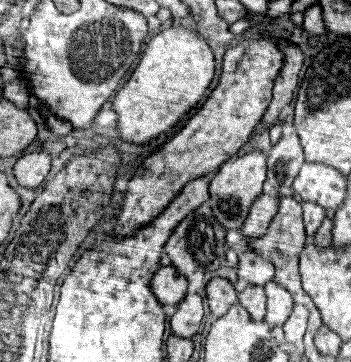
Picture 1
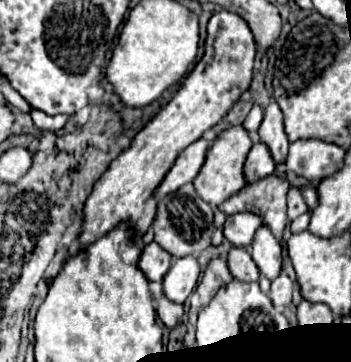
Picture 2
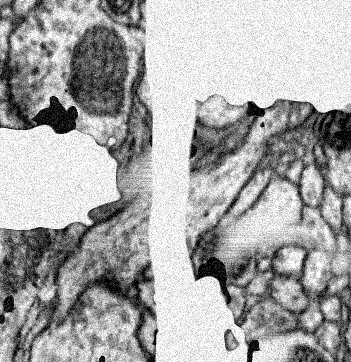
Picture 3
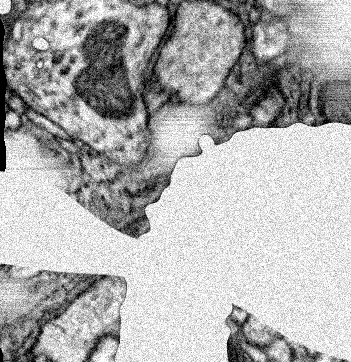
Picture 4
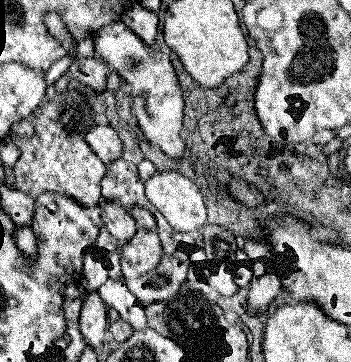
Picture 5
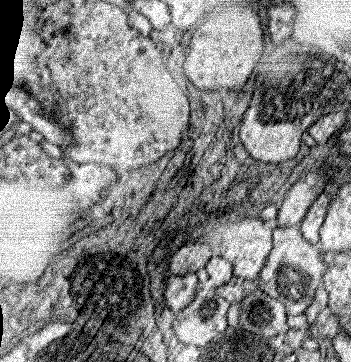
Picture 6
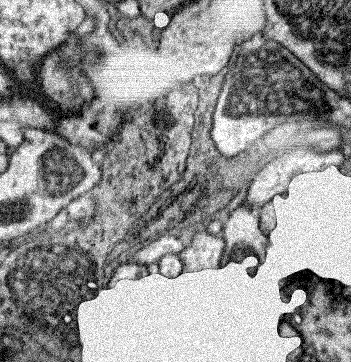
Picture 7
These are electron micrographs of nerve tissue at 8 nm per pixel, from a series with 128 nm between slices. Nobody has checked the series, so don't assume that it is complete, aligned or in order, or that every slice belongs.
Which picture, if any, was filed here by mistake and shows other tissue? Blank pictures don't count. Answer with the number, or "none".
none

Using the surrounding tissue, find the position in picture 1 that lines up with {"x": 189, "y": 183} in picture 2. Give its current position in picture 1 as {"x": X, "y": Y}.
{"x": 203, "y": 211}

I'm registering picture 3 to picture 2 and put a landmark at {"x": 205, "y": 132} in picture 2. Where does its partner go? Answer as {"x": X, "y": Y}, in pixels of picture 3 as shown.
{"x": 258, "y": 168}

